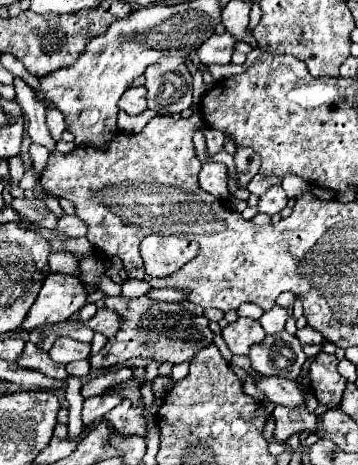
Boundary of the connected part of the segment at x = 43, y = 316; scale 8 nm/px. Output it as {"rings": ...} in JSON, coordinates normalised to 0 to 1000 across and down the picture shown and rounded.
{"rings":[[[142,585],[126,598],[120,619],[103,645],[92,649],[59,705],[81,714],[120,697],[182,692],[232,662],[237,641],[243,641],[237,615],[215,594]]]}

